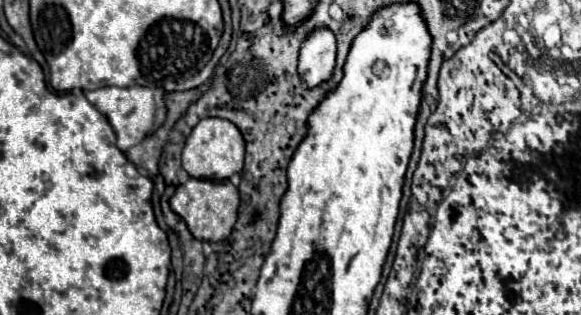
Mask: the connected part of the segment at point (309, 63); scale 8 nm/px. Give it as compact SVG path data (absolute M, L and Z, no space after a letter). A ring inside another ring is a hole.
M327 27L307 33L299 51L299 75L307 87L327 81L335 67L335 35Z

